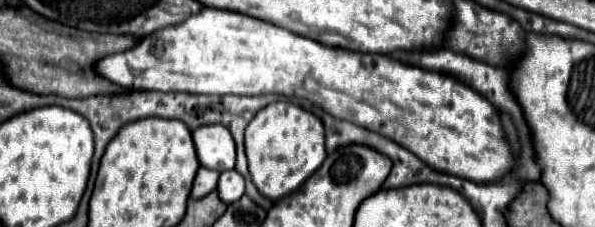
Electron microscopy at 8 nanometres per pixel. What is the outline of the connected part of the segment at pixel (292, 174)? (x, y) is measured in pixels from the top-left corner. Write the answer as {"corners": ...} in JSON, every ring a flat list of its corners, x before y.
{"corners":[[277,101,267,107,263,107,247,125,245,129,245,153,249,159,249,173,255,183,255,187,261,191,261,195,269,197,271,201,281,199,289,193,293,193,311,173,315,173,323,159,325,159,325,127,319,117,313,113,289,103,289,101]]}

